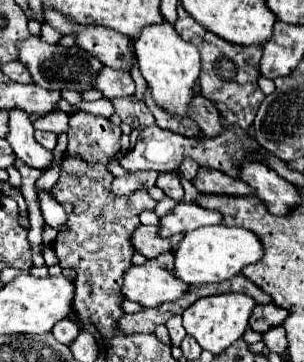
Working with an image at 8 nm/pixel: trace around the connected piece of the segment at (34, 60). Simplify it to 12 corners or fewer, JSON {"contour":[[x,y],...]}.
{"contour":[[39,37],[17,43],[35,85],[87,91],[101,61]]}

